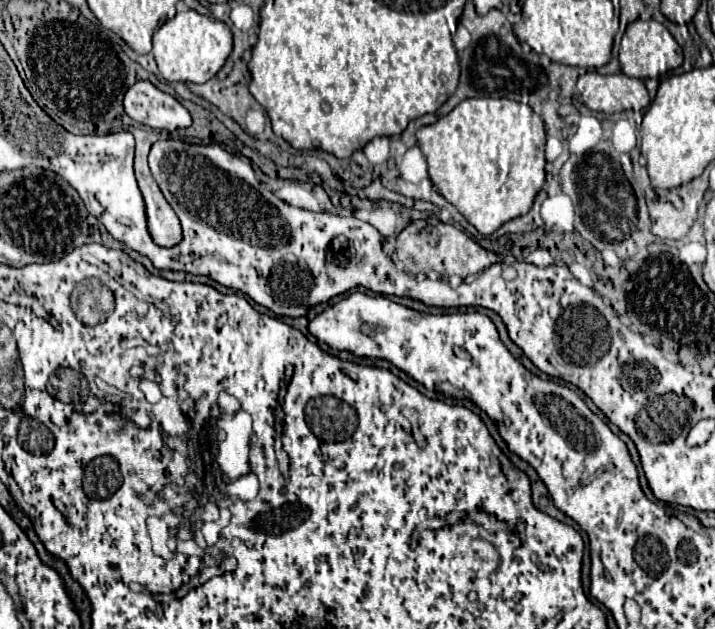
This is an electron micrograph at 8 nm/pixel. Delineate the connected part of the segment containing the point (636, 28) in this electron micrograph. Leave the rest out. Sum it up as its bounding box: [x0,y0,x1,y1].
[620,20,682,78]

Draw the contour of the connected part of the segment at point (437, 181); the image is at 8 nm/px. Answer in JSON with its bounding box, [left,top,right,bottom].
[416,98,546,236]

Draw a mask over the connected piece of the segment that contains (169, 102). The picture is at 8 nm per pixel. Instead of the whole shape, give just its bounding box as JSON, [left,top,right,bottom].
[124,80,190,129]

